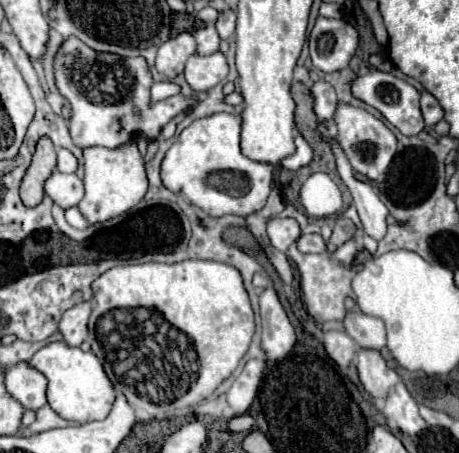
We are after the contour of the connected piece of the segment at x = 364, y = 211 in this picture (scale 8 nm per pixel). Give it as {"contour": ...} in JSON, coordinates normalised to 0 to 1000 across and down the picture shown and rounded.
{"contour":[[[725,316],[721,329],[734,351],[734,377],[769,430],[769,448],[773,448],[786,492],[791,492],[791,510],[804,523],[813,523],[817,532],[830,532],[843,514],[843,492],[839,492],[843,475],[847,475],[843,457],[830,448],[826,430],[817,426],[817,417],[804,404],[778,400],[769,391],[769,373],[765,373],[760,355],[752,355],[752,338],[743,338],[743,325],[734,316]]]}

